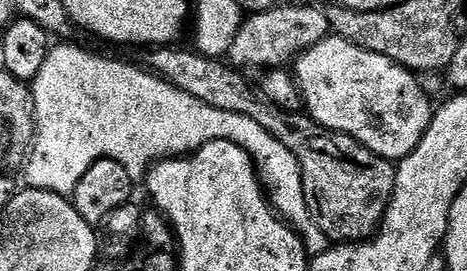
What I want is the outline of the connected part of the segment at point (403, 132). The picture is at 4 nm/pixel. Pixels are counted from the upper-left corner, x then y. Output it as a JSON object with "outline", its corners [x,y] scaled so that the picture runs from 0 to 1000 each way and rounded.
{"outline":[[[722,129],[698,133],[642,199],[627,229],[625,266],[638,303],[638,332],[647,343],[653,413],[668,443],[704,476],[741,491],[747,506],[760,506],[779,542],[827,594],[859,594],[895,539],[908,483],[916,476],[925,384],[912,362],[901,306],[887,288],[893,280],[857,232],[805,188],[788,188],[745,144]]]}

